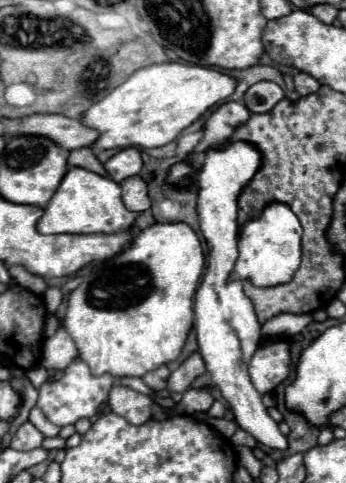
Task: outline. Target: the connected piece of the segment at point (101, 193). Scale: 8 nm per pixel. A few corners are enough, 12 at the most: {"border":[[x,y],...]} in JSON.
{"border":[[70,168],[40,234],[116,234],[130,212],[106,176]]}

